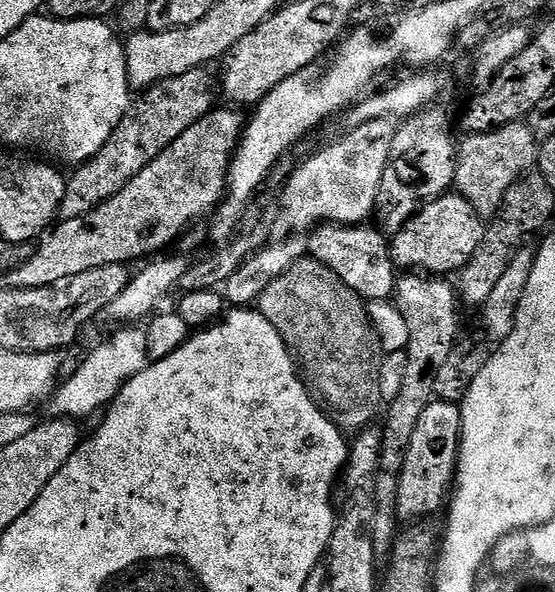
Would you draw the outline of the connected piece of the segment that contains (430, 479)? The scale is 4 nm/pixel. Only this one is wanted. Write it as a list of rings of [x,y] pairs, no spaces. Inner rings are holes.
[[[439,398],[433,399],[422,414],[418,430],[414,434],[413,444],[409,446],[405,470],[401,475],[398,494],[399,515],[412,520],[423,516],[432,516],[440,507],[447,505],[460,463],[460,444],[464,423],[460,409],[455,403]]]

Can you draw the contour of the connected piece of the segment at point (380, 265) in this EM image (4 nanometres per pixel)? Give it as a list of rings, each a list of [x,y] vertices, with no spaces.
[[[338,224],[317,227],[307,237],[309,242],[307,255],[322,262],[322,266],[334,270],[334,274],[338,274],[338,278],[342,278],[342,282],[346,282],[346,286],[350,286],[350,290],[357,292],[365,302],[391,301],[396,291],[398,268],[392,259],[390,244],[385,233],[368,227]]]

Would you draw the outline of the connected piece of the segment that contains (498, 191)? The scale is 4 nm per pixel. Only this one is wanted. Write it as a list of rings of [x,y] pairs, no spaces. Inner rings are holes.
[[[527,123],[507,124],[505,128],[499,128],[494,132],[481,132],[467,137],[469,140],[459,145],[457,174],[455,191],[465,196],[474,206],[474,210],[482,218],[491,218],[500,209],[500,204],[506,198],[506,194],[519,180],[523,180],[537,167],[538,164],[538,137]]]

